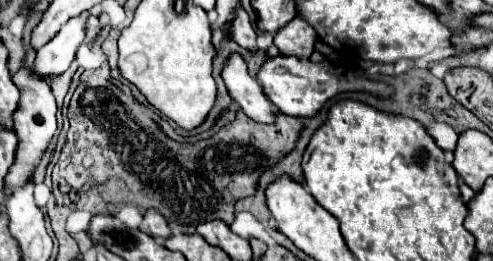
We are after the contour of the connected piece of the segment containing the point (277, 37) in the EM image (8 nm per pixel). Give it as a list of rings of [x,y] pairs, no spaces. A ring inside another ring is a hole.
[[[296,16],[292,22],[288,22],[274,34],[274,44],[286,56],[310,58],[310,54],[314,52],[314,42],[316,32],[302,16]]]

